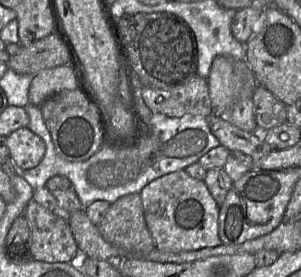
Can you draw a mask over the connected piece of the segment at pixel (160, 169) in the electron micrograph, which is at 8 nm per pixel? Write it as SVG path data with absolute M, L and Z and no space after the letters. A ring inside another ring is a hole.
M28 103L24 108L29 116L28 128L45 143L45 155L39 165L21 172L20 175L34 191L45 187L46 182L55 175L66 176L72 182L72 188L83 209L97 200L112 204L122 196L132 193L140 194L141 190L153 180L178 170L184 170L187 166L196 163L209 150L221 145L210 130L208 117L185 115L176 118L153 113L147 123L149 132L137 146L125 149L101 146L88 160L70 162L57 154L40 106Z

